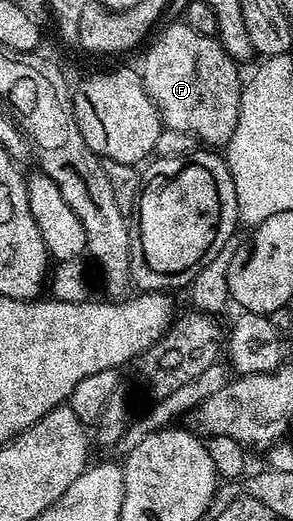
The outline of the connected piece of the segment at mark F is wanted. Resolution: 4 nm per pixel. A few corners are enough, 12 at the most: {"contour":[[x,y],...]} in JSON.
{"contour":[[183,22],[145,50],[161,125],[224,146],[242,78],[216,36]]}

